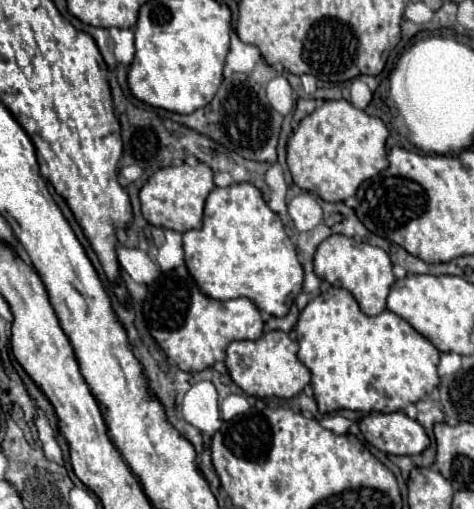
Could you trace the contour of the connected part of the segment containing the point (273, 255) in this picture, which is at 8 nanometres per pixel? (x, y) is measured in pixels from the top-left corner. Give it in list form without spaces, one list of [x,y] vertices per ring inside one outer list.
[[[239,183],[225,189],[215,187],[207,201],[203,213],[203,227],[197,231],[183,233],[183,251],[185,251],[185,265],[193,275],[197,287],[211,299],[227,301],[237,297],[251,299],[259,311],[265,311],[273,317],[285,317],[289,311],[289,297],[291,293],[303,283],[303,267],[297,259],[297,251],[289,237],[285,235],[283,223],[273,213],[261,197],[261,191],[255,189],[251,183]]]

